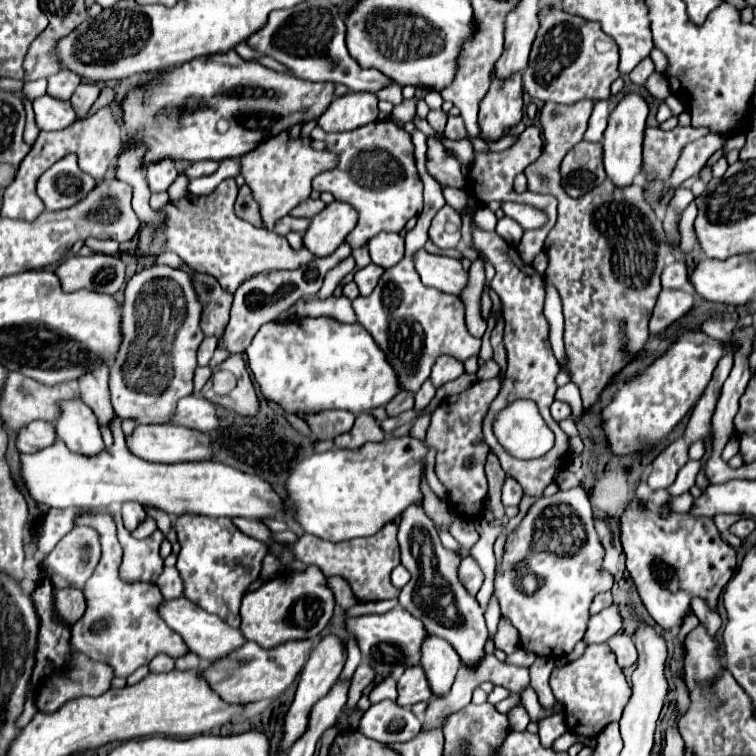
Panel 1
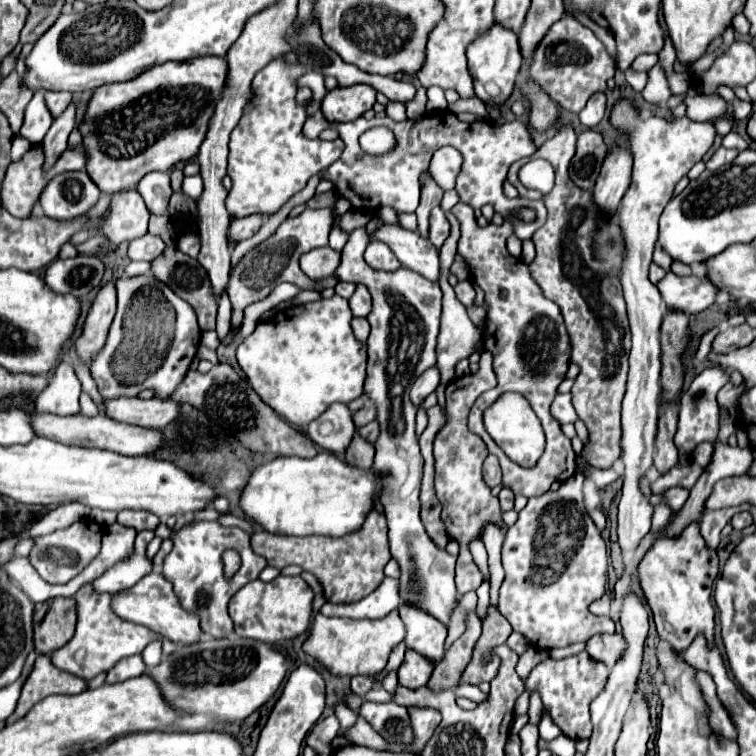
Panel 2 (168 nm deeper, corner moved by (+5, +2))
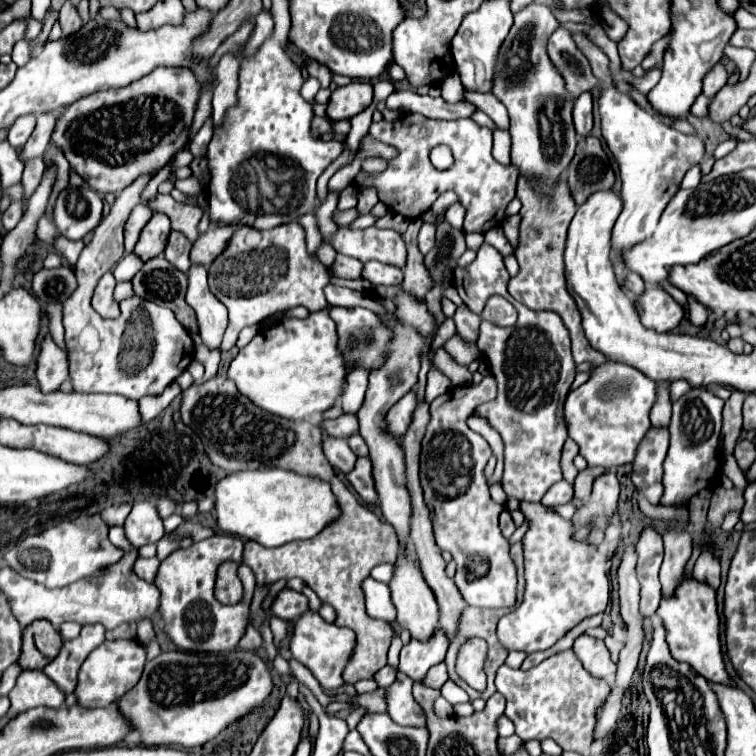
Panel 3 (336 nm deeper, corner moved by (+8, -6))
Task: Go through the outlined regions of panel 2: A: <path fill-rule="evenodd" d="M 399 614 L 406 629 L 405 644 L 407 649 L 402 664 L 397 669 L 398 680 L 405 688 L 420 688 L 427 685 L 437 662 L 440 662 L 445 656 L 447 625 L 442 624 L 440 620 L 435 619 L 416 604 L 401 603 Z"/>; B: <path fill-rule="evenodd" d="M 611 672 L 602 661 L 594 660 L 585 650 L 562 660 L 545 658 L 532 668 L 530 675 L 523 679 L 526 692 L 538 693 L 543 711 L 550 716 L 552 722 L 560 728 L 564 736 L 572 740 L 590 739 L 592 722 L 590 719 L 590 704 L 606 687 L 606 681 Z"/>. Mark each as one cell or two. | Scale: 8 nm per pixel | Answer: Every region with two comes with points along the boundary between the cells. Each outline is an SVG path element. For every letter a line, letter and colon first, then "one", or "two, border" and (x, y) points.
A: two, border (407, 648), (411, 647), (436, 663)
B: one

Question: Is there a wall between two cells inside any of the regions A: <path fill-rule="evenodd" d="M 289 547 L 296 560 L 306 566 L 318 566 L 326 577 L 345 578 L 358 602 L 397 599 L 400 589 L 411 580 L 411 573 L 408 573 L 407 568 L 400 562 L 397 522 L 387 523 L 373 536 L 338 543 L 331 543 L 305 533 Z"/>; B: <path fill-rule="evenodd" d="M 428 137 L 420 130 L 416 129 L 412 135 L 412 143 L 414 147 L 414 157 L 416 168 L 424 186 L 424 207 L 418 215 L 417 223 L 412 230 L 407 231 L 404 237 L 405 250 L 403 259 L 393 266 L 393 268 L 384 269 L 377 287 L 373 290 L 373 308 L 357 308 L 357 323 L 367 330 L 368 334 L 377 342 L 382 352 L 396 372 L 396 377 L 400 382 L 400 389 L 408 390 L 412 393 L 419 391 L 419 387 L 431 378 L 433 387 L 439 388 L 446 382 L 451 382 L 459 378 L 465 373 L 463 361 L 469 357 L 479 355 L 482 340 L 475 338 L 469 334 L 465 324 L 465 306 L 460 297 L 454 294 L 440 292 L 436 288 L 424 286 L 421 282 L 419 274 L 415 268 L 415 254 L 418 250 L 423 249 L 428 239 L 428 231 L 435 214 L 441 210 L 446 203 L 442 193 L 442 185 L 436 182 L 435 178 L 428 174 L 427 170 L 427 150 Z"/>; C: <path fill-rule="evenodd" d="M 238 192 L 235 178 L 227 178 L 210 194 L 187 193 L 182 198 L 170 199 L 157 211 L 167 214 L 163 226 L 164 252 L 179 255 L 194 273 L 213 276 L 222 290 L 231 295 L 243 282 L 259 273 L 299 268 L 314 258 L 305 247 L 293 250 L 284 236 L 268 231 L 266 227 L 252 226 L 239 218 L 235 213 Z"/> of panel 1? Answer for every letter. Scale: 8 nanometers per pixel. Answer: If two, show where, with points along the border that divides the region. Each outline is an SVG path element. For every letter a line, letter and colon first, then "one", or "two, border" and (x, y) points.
A: two, border (400, 564), (389, 576), (390, 580), (399, 589)
B: two, border (462, 361), (450, 354), (442, 354), (432, 365), (430, 377)
C: one

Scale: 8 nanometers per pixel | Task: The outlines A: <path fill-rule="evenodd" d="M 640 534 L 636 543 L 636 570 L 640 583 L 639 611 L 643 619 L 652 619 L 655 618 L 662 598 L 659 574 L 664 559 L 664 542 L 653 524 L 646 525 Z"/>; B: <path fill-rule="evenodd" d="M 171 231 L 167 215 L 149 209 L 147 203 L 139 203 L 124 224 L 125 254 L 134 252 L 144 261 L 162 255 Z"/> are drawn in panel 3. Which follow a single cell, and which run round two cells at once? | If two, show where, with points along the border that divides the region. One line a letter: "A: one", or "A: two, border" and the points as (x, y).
A: one
B: two, border (150, 209), (150, 216), (140, 230), (134, 245), (134, 251)

